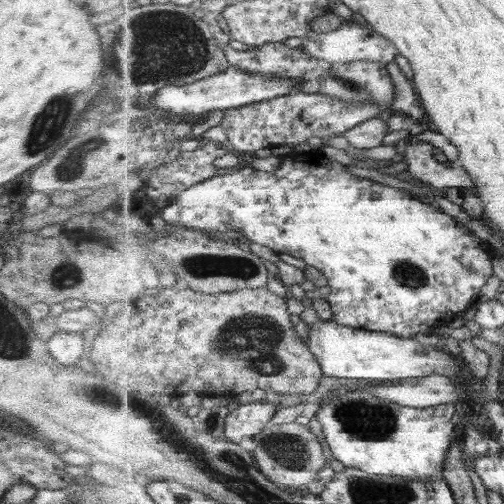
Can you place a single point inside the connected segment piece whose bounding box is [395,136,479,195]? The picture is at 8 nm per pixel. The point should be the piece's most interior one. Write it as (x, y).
(418, 155)

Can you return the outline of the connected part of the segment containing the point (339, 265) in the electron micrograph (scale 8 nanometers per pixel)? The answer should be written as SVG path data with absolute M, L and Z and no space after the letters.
M290 154L282 156L280 166L271 172L264 172L263 170L255 170L249 164L241 164L238 171L233 174L224 176L215 176L205 182L191 186L182 193L179 193L177 199L171 205L165 207L158 214L158 222L167 223L170 227L183 226L198 231L207 232L212 236L221 236L229 233L229 231L239 231L241 236L245 237L251 242L271 248L275 253L289 254L300 258L307 266L313 266L327 278L328 286L331 288L330 293L325 297L331 303L333 316L332 319L343 326L355 327L358 329L372 330L375 332L389 332L397 334L401 338L416 338L418 334L436 331L440 326L449 324L457 316L463 314L465 310L471 307L477 300L479 300L480 292L483 286L489 282L489 276L494 275L494 261L493 253L488 246L481 241L481 238L469 231L467 226L461 222L445 214L439 207L432 206L411 197L411 194L393 186L386 186L367 180L367 178L359 178L353 176L349 172L347 165L342 165L337 160L329 160L329 164L321 164L321 156L313 160L300 161L295 160L295 157Z

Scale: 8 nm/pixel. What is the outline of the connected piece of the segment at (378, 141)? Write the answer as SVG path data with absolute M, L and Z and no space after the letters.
M379 116L358 124L343 134L349 145L355 148L375 148L383 145L385 136L389 134L386 116Z

